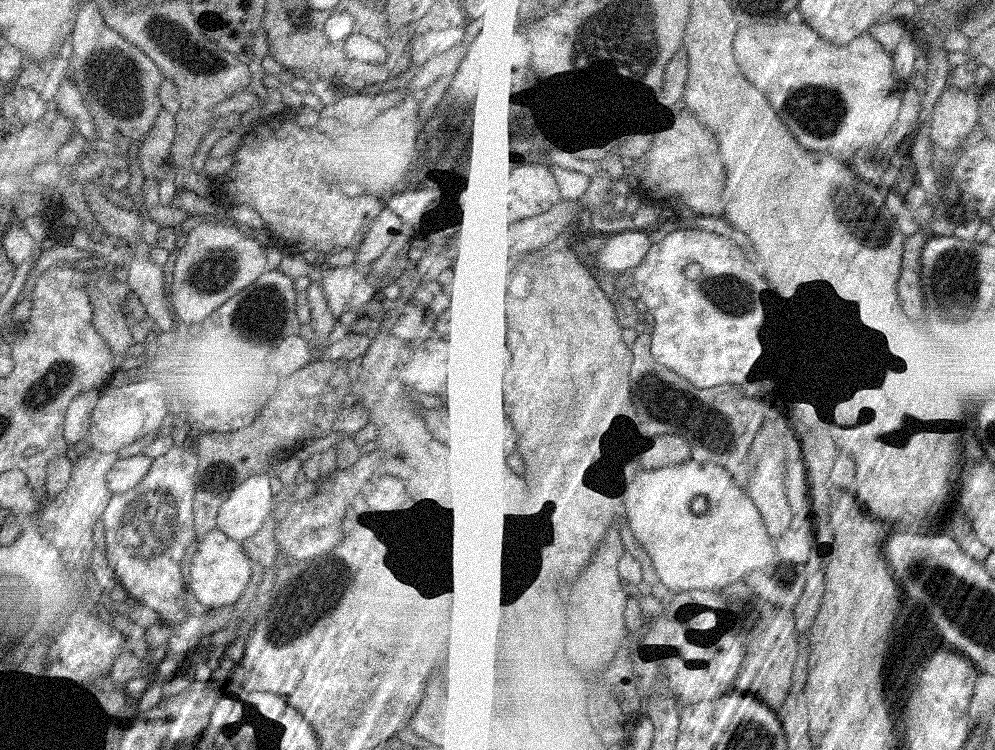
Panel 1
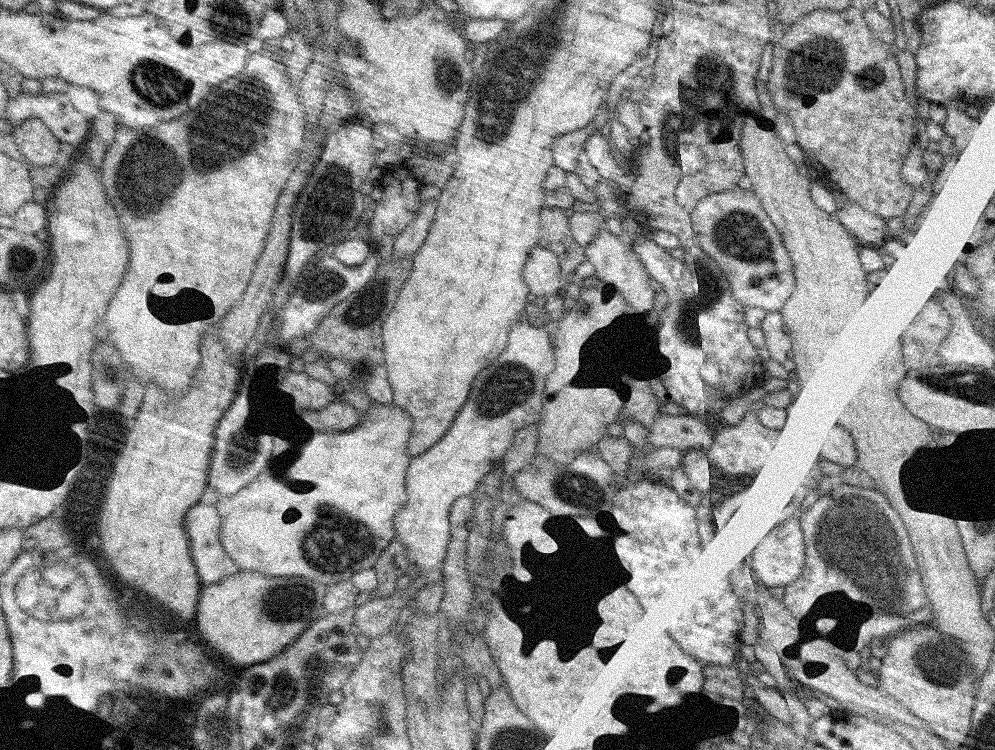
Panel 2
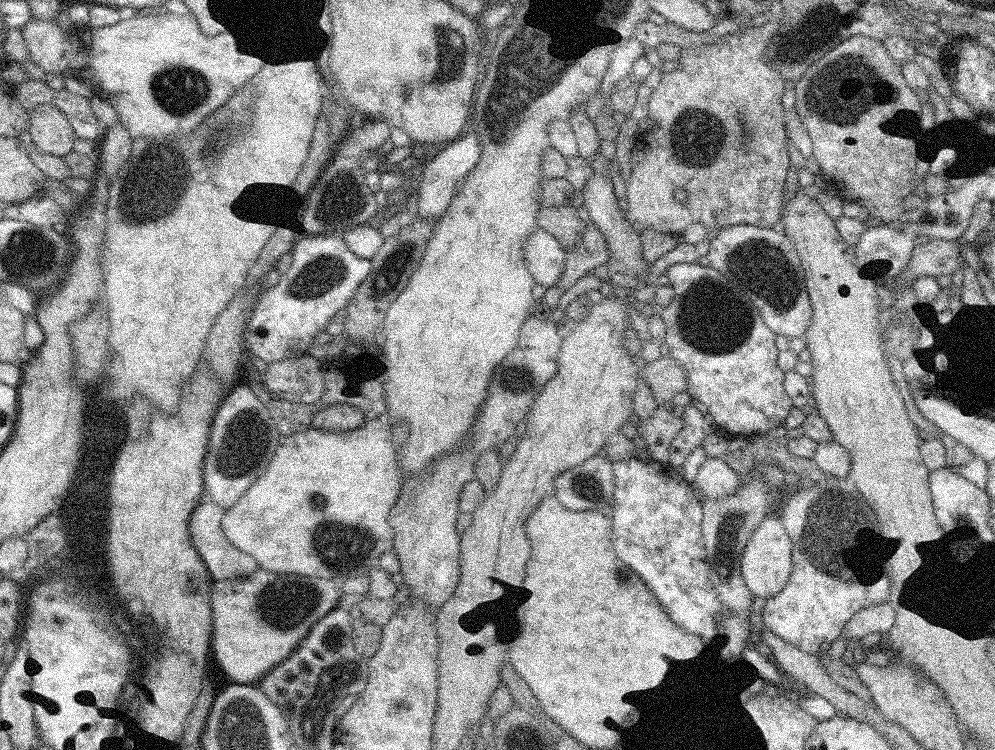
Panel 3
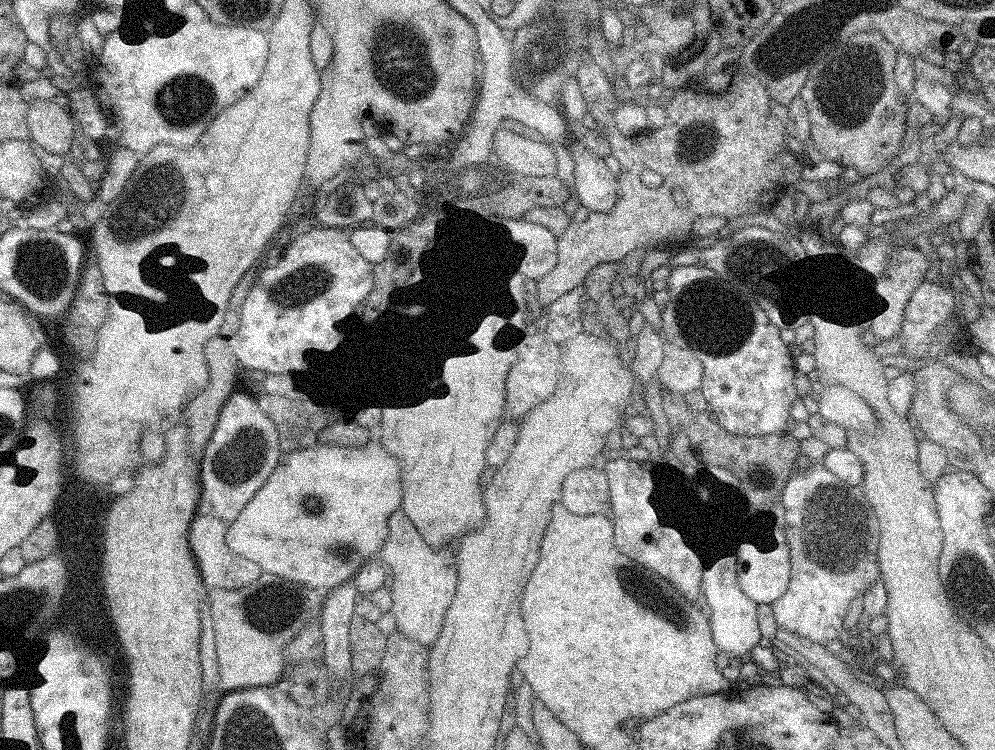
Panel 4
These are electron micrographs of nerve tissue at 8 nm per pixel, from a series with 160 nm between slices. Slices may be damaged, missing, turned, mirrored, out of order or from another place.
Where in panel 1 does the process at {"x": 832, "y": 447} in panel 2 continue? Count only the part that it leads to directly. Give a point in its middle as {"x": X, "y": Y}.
{"x": 127, "y": 472}

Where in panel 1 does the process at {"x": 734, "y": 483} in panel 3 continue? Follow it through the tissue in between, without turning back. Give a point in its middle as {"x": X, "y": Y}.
{"x": 242, "y": 515}

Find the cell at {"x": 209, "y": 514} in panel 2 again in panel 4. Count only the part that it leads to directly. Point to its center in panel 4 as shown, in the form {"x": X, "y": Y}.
{"x": 218, "y": 566}

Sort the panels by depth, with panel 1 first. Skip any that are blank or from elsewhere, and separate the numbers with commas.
1, 4, 3, 2

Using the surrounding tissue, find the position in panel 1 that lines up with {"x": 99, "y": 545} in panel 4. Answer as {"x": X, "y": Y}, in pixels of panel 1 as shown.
{"x": 903, "y": 546}

